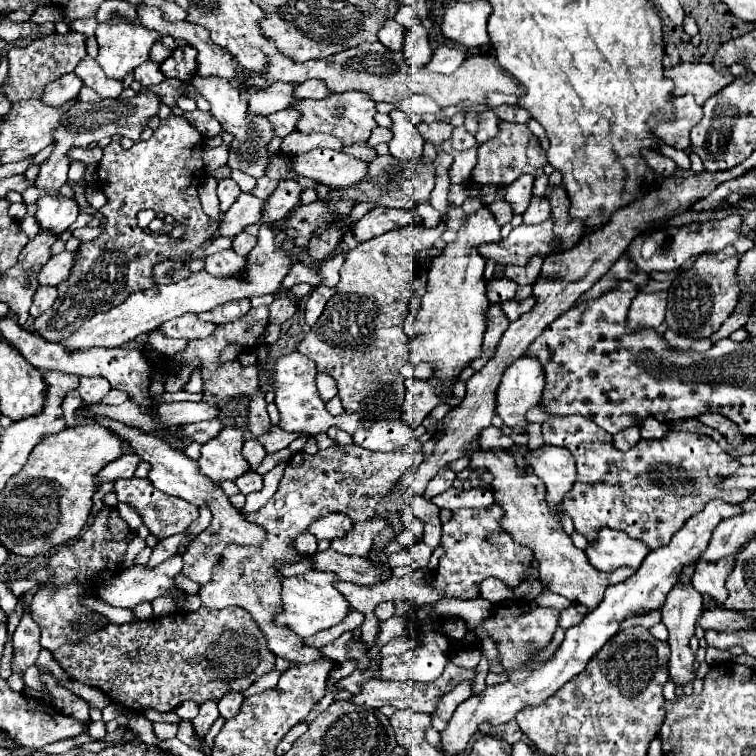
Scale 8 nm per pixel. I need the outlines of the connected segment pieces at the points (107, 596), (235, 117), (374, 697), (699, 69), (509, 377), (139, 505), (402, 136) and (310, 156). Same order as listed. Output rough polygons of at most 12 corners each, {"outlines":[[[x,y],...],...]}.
{"outlines":[[[182,557],[156,569],[134,565],[106,581],[96,597],[112,607],[136,607],[158,597],[186,593],[174,589]],[[194,75],[190,85],[234,135],[230,169],[262,177],[274,125],[248,117],[248,101],[218,77]],[[450,661],[430,683],[376,681],[360,685],[348,701],[366,707],[394,705],[434,713],[438,697],[474,669]],[[710,63],[665,68],[672,95],[694,95],[704,105],[734,75]],[[520,357],[504,373],[496,415],[516,433],[544,389],[542,365]],[[118,479],[114,493],[156,539],[184,533],[198,507],[150,479]],[[400,109],[392,117],[390,155],[420,161],[424,139]],[[332,149],[292,157],[294,173],[330,187],[364,181],[368,163]]]}

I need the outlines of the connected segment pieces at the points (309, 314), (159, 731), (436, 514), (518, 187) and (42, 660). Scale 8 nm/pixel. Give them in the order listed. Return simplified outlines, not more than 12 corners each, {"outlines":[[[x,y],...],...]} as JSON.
{"outlines":[[[316,287],[306,299],[306,325],[314,325],[328,299],[330,287]],[[153,723],[159,740],[176,737],[178,726],[170,723]],[[414,497],[412,511],[422,523],[442,525],[440,509],[424,497]],[[518,177],[506,189],[506,201],[514,215],[530,205],[534,177]],[[41,649],[35,665],[59,680],[74,681],[58,665],[52,653]]]}

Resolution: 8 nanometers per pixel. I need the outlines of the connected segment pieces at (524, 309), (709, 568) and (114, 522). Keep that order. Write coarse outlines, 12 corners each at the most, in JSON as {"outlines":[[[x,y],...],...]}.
{"outlines":[[[534,297],[500,303],[508,321],[532,309]],[[734,557],[698,561],[692,585],[716,603],[724,603],[726,577]],[[116,509],[110,511],[108,533],[112,541],[128,537],[128,525]]]}

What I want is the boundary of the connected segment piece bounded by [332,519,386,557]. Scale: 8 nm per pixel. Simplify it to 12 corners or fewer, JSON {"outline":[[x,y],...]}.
{"outline":[[382,519],[354,523],[332,549],[342,555],[366,557],[374,537],[386,527]]}

